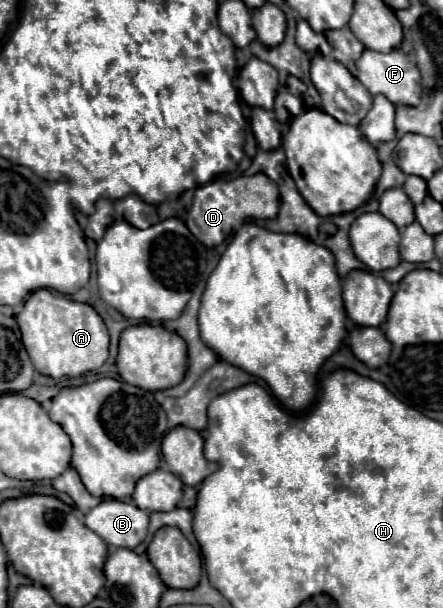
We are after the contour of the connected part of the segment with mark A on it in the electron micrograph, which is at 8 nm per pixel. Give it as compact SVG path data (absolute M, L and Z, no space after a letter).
M36 290L24 302L24 310L16 320L22 332L22 344L28 350L34 368L54 380L62 376L82 376L84 372L100 368L108 358L108 330L96 310L88 304L54 296L50 290Z

